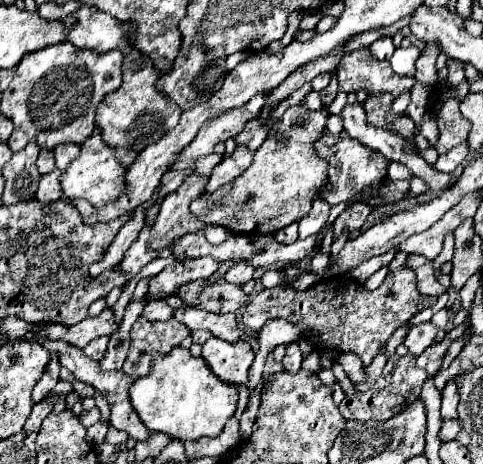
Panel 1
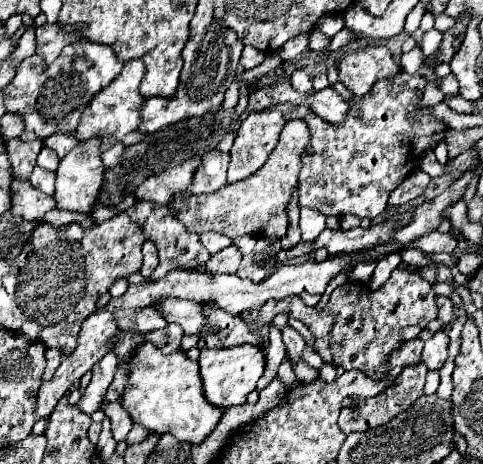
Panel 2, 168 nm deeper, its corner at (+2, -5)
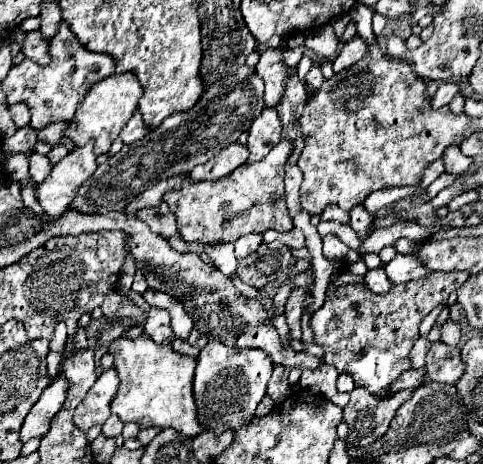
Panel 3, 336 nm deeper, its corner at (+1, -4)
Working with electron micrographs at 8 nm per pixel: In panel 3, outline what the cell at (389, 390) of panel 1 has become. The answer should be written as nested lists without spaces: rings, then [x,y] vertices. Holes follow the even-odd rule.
[[[356,387],[350,393],[350,403],[344,407],[344,421],[348,423],[348,443],[366,447],[380,439],[394,419],[398,407],[412,397],[412,389],[398,391],[392,397],[376,397],[366,389]]]

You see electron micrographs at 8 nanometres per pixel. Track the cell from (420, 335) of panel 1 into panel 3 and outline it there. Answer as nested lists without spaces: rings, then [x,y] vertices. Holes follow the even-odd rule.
[[[434,343],[432,349],[426,355],[426,369],[428,369],[428,379],[438,381],[438,383],[450,383],[454,385],[460,377],[462,371],[466,369],[458,347],[450,347],[446,343]]]

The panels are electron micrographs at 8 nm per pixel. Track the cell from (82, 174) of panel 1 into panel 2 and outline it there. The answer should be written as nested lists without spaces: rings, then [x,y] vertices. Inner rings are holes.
[[[89,138],[85,142],[79,142],[73,152],[65,156],[65,160],[59,162],[57,168],[57,184],[55,184],[55,202],[59,210],[71,210],[71,212],[91,212],[97,204],[97,196],[101,194],[101,184],[105,180],[105,166],[101,162],[101,140]]]

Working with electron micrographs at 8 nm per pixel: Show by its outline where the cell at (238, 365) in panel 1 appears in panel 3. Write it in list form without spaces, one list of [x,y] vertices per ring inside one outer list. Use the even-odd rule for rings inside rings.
[[[210,341],[206,347],[202,347],[194,373],[194,401],[202,429],[208,429],[220,437],[228,429],[238,431],[238,427],[252,423],[256,417],[254,411],[266,395],[272,369],[274,363],[270,355],[258,349],[236,349],[218,341]]]

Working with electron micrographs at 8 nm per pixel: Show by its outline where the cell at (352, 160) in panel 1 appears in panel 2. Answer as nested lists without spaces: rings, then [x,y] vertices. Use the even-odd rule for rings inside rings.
[[[401,72],[393,82],[379,80],[363,98],[355,96],[355,100],[349,102],[351,110],[343,124],[323,122],[315,114],[305,116],[311,140],[301,154],[303,168],[299,174],[299,206],[315,208],[325,216],[357,214],[359,218],[377,218],[385,210],[391,190],[395,190],[407,178],[407,174],[417,168],[419,158],[431,142],[431,136],[435,134],[435,144],[445,138],[447,126],[441,120],[429,118],[429,110],[417,110],[417,100],[425,84],[425,78]]]

